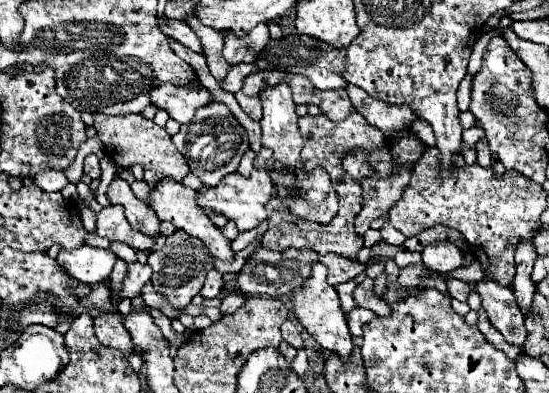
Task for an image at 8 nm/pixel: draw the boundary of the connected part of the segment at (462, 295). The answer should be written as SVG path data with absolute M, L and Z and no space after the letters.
M450 278L450 280L446 280L446 286L448 286L448 292L450 292L452 298L456 298L456 300L460 300L460 302L466 302L466 298L468 298L468 294L470 294L470 286L468 286L468 284Z

